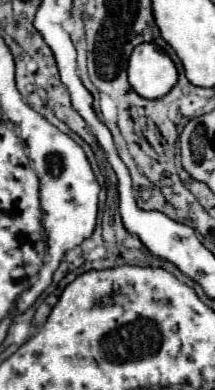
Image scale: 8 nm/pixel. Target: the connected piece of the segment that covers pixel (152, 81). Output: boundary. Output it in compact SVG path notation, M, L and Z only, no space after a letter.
M139 44L129 58L129 84L147 98L157 100L177 84L177 68L173 60L153 44Z

